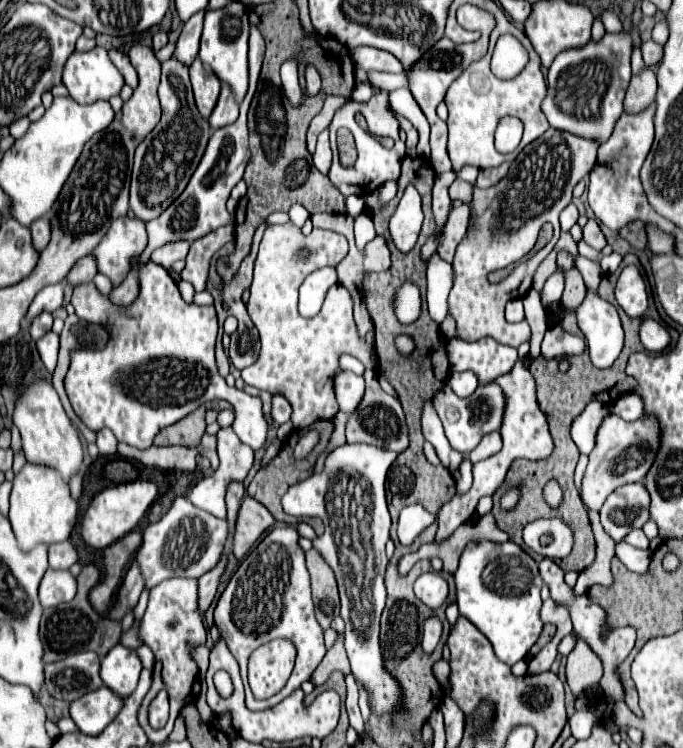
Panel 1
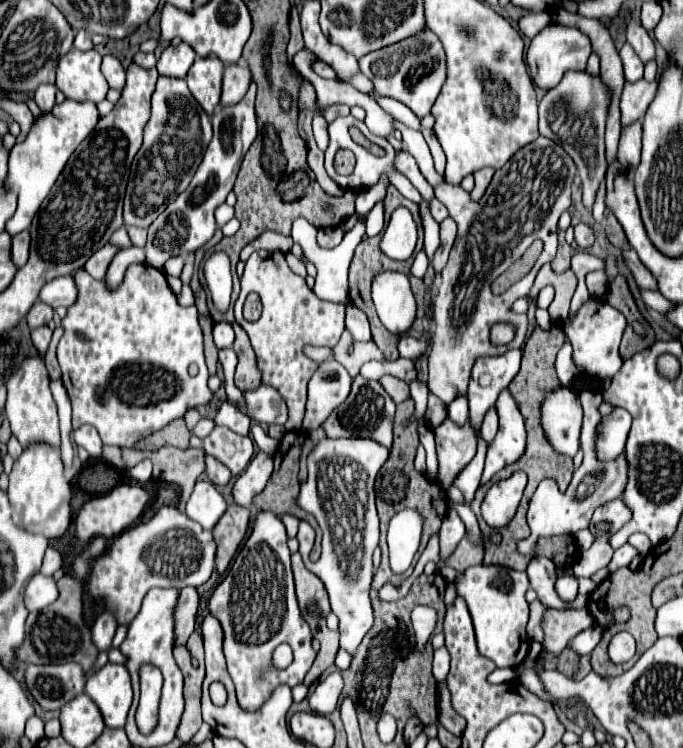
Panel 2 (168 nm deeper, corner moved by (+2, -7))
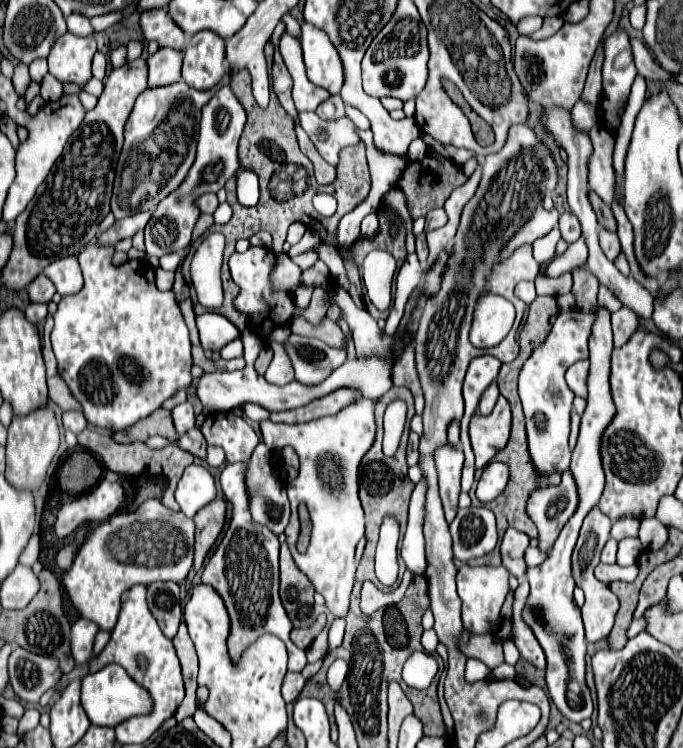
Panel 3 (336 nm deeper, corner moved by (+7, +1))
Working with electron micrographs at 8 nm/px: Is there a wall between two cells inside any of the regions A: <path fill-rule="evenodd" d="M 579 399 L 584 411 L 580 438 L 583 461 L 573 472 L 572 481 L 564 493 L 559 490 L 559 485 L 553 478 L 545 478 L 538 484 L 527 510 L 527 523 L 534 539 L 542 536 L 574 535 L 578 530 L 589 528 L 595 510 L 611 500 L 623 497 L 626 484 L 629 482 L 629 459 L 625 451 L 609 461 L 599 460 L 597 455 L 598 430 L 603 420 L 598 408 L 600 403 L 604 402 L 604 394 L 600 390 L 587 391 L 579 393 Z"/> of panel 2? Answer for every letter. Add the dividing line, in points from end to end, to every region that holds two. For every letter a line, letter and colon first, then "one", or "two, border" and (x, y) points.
A: one

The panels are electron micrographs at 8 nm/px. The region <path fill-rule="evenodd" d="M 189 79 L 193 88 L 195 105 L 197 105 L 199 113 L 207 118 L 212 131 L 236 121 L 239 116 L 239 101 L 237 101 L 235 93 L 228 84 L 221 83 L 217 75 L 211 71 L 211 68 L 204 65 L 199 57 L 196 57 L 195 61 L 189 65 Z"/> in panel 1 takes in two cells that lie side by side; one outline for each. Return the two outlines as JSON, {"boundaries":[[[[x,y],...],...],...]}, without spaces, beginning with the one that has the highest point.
{"boundaries":[[[[199,57],[189,65],[189,79],[199,113],[204,118],[209,118],[221,91],[220,79]]],[[[221,84],[221,91],[218,96],[218,101],[212,110],[212,113],[207,121],[211,125],[211,130],[220,129],[226,125],[234,123],[238,118],[239,101],[237,101],[235,93],[228,84]]]]}

